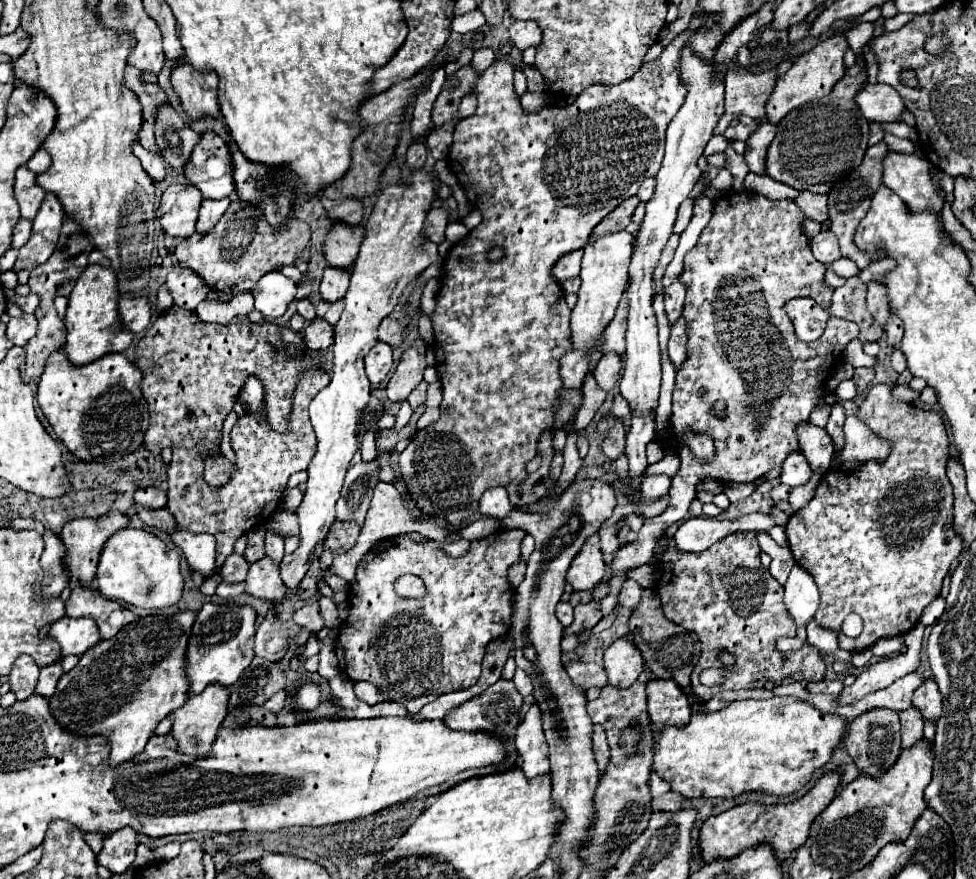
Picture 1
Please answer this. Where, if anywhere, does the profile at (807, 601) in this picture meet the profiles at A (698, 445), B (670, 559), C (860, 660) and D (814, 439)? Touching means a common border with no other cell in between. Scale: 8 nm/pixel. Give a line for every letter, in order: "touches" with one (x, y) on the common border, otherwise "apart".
A: apart
B: touches (786, 608)
C: apart
D: apart

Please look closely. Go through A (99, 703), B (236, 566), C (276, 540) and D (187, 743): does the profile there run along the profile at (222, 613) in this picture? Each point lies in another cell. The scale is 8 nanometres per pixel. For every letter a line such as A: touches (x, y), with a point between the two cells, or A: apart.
A: touches (186, 654)
B: apart
C: apart
D: touches (208, 685)

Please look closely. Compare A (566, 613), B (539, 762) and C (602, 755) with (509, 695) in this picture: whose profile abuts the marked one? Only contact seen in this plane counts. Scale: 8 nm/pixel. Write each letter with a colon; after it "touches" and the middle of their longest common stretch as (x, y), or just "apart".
A: apart
B: touches (517, 725)
C: apart

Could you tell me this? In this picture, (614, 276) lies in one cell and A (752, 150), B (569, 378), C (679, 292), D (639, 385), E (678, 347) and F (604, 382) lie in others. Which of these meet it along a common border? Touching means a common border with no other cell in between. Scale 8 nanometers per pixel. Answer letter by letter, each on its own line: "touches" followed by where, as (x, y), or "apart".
A: apart
B: touches (586, 358)
C: apart
D: touches (629, 265)
E: apart
F: touches (597, 364)

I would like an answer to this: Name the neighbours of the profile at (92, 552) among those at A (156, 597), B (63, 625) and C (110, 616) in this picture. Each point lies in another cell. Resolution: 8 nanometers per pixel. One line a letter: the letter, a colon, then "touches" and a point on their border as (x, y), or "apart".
A: touches (103, 549)
B: apart
C: touches (82, 584)

